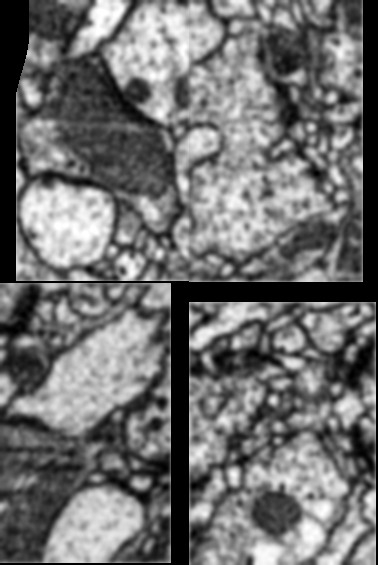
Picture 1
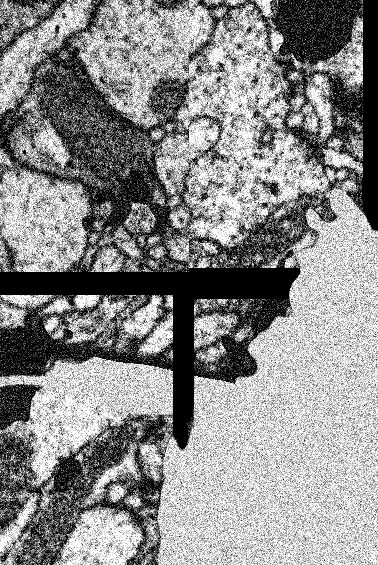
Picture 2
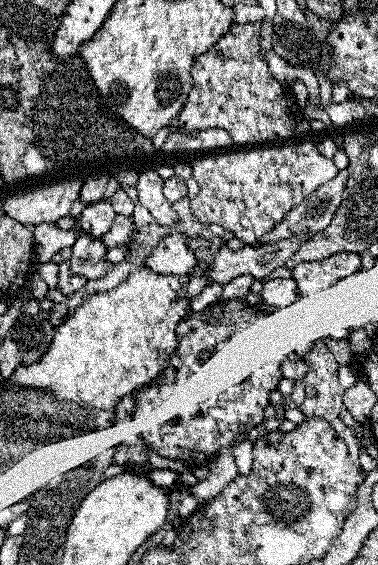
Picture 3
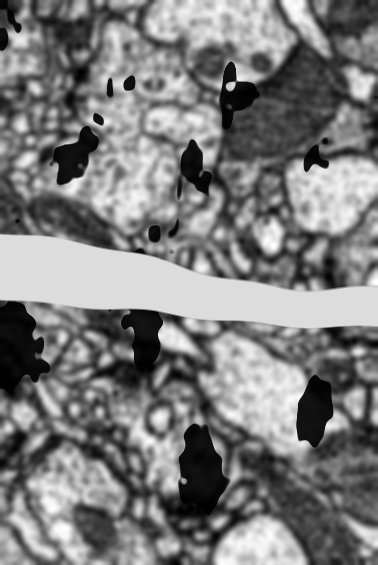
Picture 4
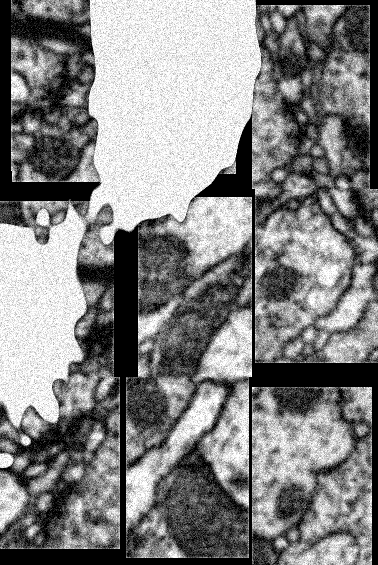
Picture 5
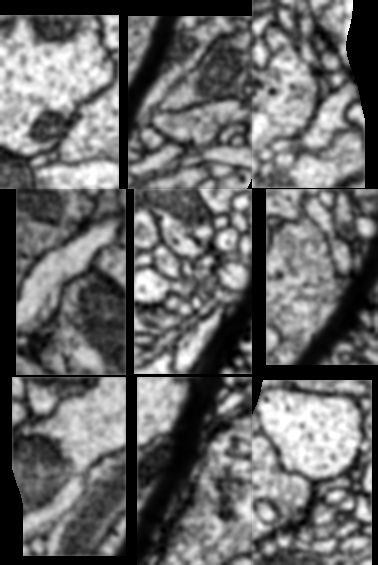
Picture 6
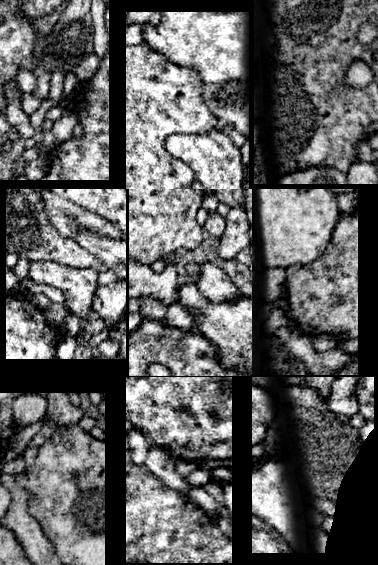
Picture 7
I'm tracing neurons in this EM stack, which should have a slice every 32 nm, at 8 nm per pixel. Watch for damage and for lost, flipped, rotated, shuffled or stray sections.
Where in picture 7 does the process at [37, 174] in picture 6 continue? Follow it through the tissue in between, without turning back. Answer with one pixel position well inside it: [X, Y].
[215, 164]

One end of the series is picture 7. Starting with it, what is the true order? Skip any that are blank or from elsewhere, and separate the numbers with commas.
7, 3, 1, 4, 5, 2, 6

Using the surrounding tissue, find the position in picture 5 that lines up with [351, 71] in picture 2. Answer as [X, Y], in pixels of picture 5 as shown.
[361, 114]

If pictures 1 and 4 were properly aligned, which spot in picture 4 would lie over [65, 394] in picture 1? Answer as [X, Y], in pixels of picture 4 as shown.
[292, 406]

